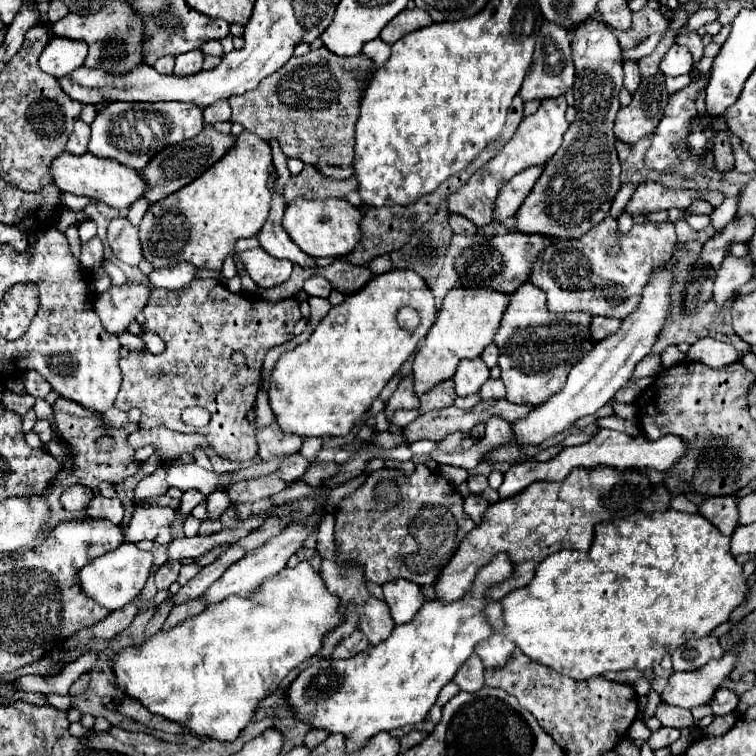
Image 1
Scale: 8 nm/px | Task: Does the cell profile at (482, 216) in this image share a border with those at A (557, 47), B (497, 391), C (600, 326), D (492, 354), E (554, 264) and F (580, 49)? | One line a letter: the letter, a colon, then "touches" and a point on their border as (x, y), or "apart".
A: touches (552, 97)
B: apart
C: apart
D: apart
E: apart
F: touches (559, 145)

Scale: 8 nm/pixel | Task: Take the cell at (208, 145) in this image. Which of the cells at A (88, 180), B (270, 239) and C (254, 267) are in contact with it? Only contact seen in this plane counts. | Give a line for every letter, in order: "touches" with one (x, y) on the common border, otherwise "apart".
A: touches (144, 181)
B: apart
C: apart

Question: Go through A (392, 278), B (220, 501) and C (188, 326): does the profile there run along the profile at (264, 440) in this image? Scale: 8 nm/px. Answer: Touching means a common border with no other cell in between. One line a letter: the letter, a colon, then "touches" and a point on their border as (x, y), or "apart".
A: touches (287, 432)
B: apart
C: touches (256, 443)

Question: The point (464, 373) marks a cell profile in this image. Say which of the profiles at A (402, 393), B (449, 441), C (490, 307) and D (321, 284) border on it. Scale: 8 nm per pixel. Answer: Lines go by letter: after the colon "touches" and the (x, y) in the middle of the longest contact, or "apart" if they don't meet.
A: apart
B: apart
C: touches (461, 359)
D: apart

